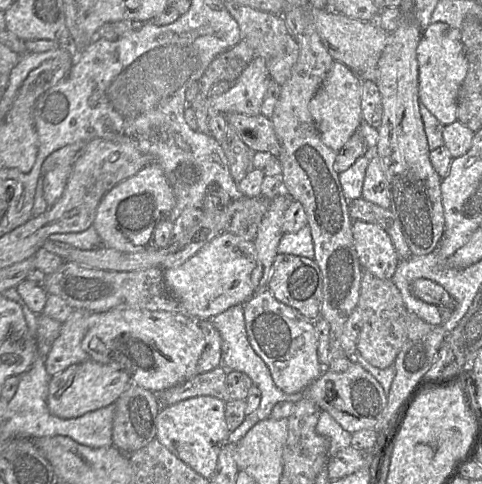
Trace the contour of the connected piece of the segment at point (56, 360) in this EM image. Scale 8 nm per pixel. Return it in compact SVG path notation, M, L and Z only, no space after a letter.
M74 310L62 323L60 335L44 358L44 366L50 377L88 359L88 355L82 348L82 340L87 329L87 319L91 313L97 312Z

